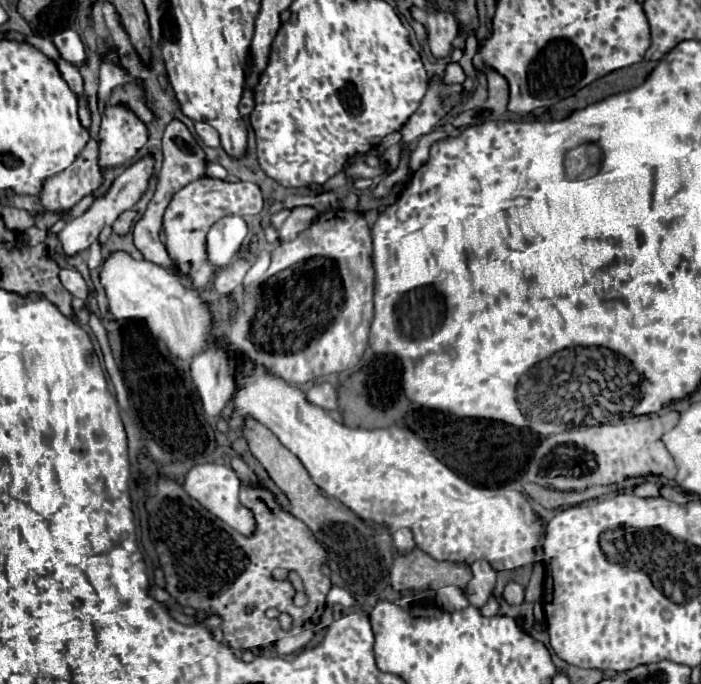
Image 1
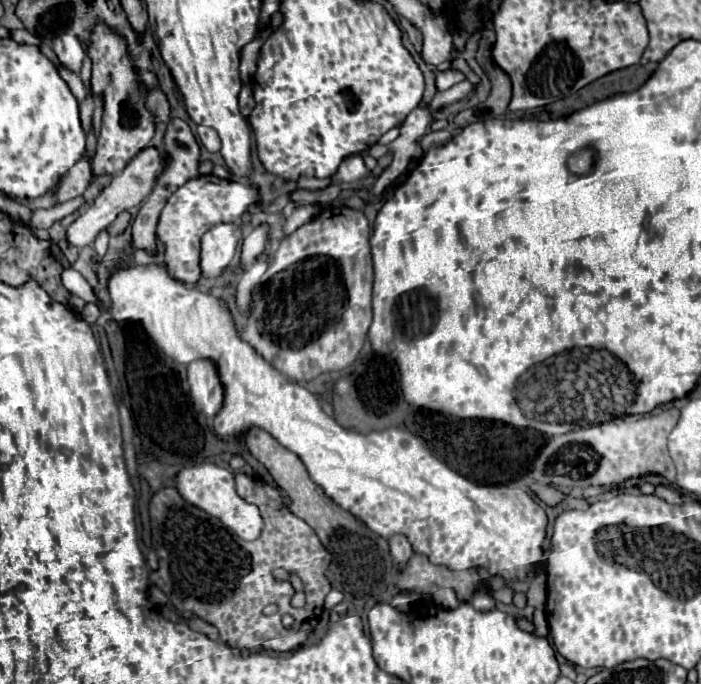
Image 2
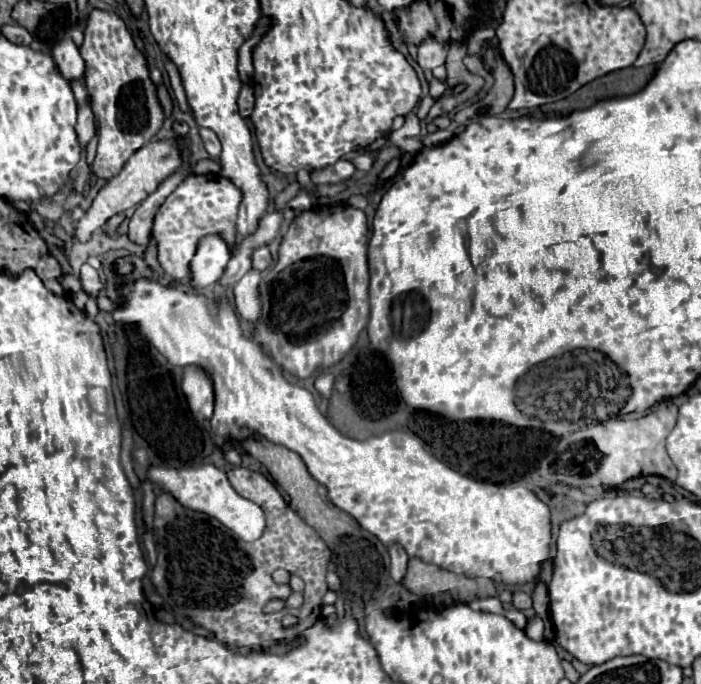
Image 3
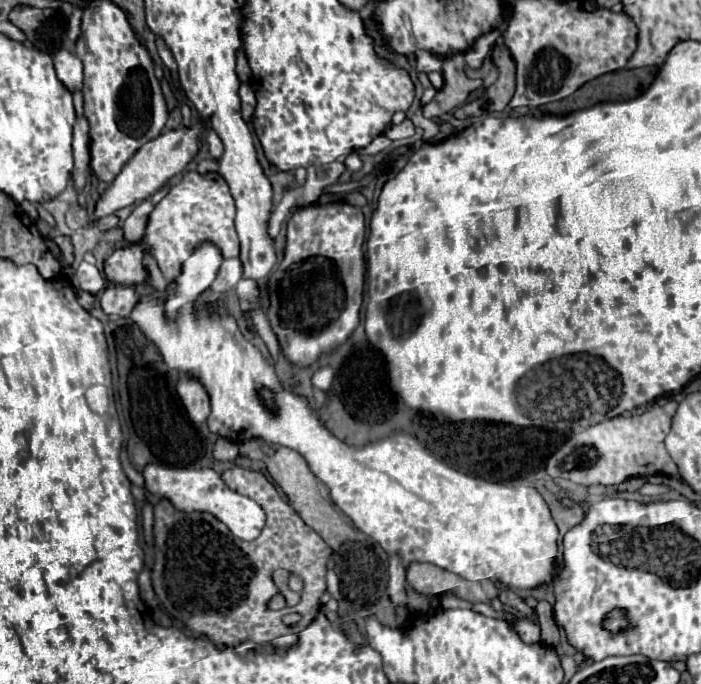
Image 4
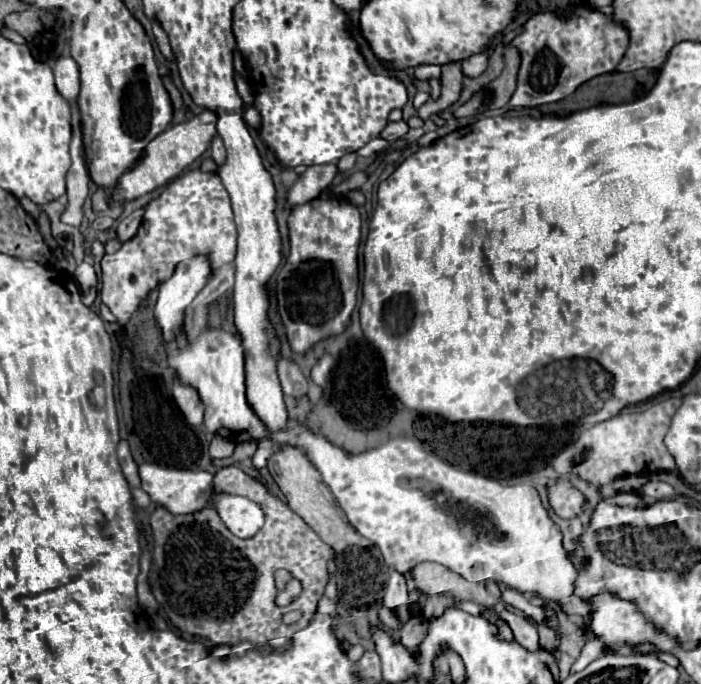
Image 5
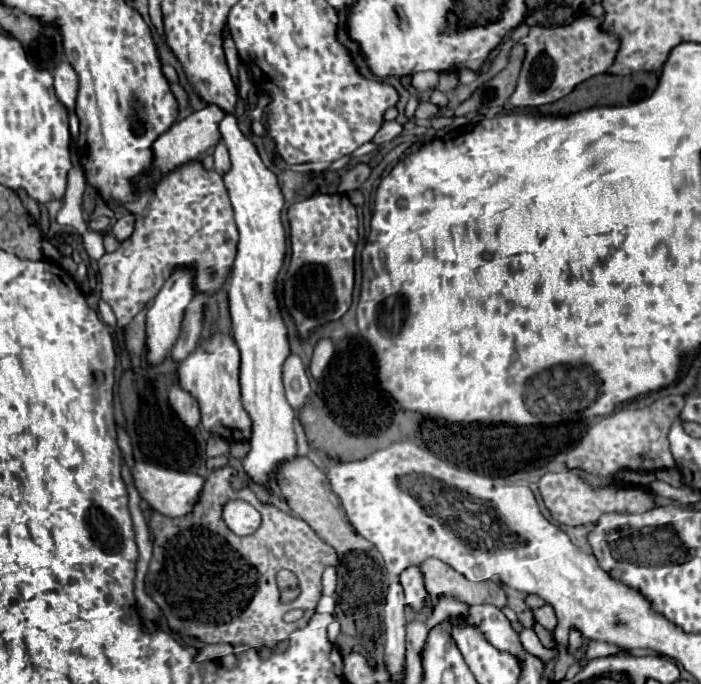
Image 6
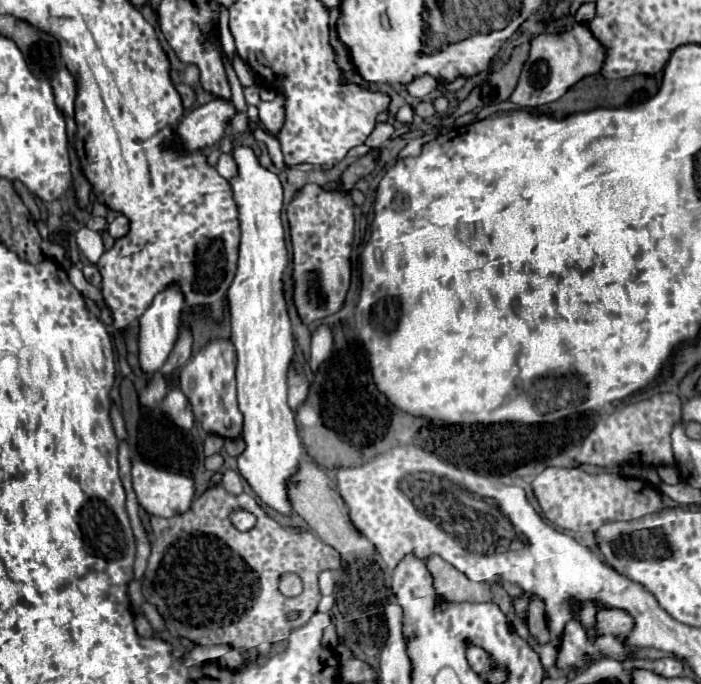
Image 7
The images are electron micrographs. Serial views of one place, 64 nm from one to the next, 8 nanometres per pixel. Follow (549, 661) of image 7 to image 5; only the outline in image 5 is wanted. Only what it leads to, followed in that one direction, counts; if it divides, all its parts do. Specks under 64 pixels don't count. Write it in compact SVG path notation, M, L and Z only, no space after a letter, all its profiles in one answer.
M504 610L504 616L506 616L506 624L510 626L514 638L518 644L522 644L526 650L538 650L538 630L534 624L530 624L526 620L526 616L522 614L514 614L510 610Z

